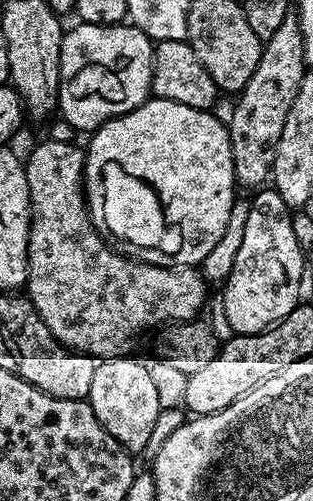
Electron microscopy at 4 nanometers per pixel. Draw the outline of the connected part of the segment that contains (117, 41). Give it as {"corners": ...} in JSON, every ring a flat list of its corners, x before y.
{"corners":[[84,25,67,28,60,47,60,117,77,131,99,129,114,117,140,107,151,96,155,42,135,25]]}

